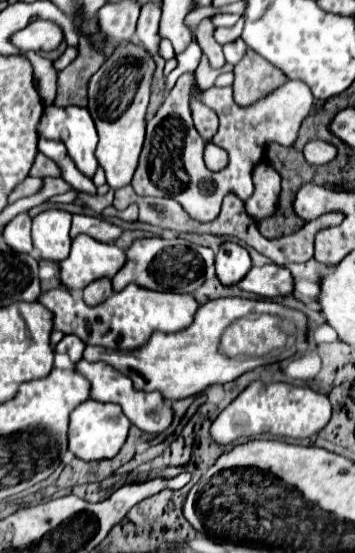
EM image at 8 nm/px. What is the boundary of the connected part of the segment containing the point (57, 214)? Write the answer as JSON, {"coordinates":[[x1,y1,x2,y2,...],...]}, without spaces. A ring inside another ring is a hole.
{"coordinates":[[46,210,46,212,40,212,34,222,32,222,32,242,34,242,34,248,38,250,38,256,42,260,48,260,48,262,62,262,64,258,68,258,70,254,70,220,72,216,68,212,62,212,62,210]]}

